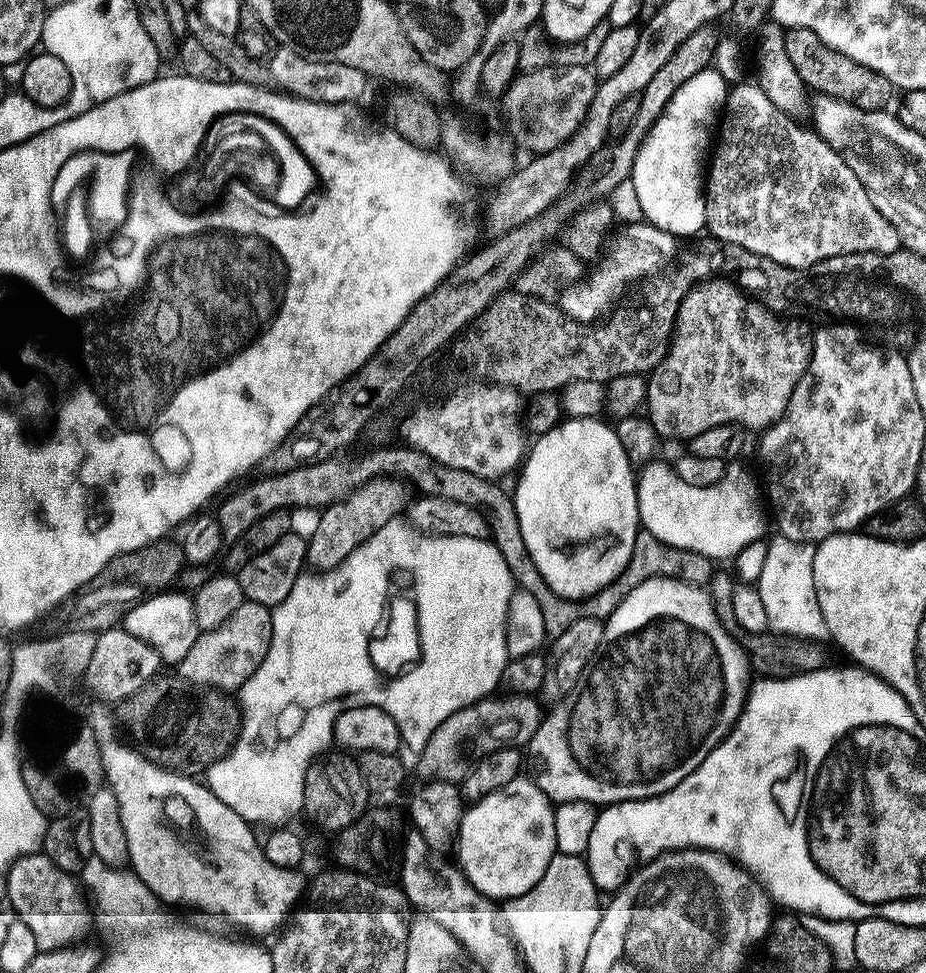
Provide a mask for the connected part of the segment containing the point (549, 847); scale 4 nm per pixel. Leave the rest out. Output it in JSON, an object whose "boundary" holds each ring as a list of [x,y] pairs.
{"boundary":[[[514,779],[502,790],[469,803],[454,837],[464,879],[496,902],[507,902],[531,890],[556,852],[553,805],[531,779],[524,779]]]}

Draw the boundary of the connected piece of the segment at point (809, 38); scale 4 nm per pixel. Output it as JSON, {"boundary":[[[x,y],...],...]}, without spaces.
{"boundary":[[[788,28],[784,34],[784,46],[794,70],[798,70],[801,85],[809,84],[813,93],[840,99],[864,111],[885,111],[889,107],[887,104],[894,95],[890,80],[878,74],[877,70],[872,70],[869,66],[848,58],[846,54],[828,48],[813,30]]]}

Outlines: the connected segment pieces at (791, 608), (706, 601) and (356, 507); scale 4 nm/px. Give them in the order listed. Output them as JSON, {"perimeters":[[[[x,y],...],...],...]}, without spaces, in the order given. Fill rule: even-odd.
{"perimeters":[[[[779,534],[767,541],[766,563],[758,581],[762,606],[766,606],[769,629],[781,638],[824,642],[829,639],[826,618],[818,606],[814,586],[816,545],[794,542]]],[[[663,578],[647,580],[634,590],[630,590],[630,594],[626,594],[623,600],[619,601],[615,607],[616,609],[609,616],[606,616],[604,626],[605,640],[617,640],[618,634],[644,624],[648,618],[652,618],[656,614],[672,614],[672,616],[682,618],[684,622],[690,622],[690,624],[706,630],[716,640],[716,644],[720,648],[720,654],[724,656],[722,660],[724,660],[730,682],[734,682],[734,678],[738,680],[738,696],[728,696],[728,704],[726,704],[726,710],[722,714],[722,720],[728,720],[732,724],[735,723],[737,717],[740,716],[741,709],[744,708],[746,691],[750,686],[748,676],[748,672],[750,673],[750,661],[743,647],[737,641],[736,644],[732,641],[734,639],[733,633],[726,631],[722,626],[722,622],[712,606],[712,600],[703,587],[685,584],[682,580],[666,580]]],[[[372,484],[360,488],[358,492],[352,492],[337,504],[329,504],[319,513],[320,521],[308,540],[309,569],[320,574],[334,570],[360,545],[360,541],[370,539],[385,524],[386,518],[396,514],[400,507],[400,511],[405,507],[406,499],[404,500],[403,492],[398,489],[401,487],[382,485]]]]}

